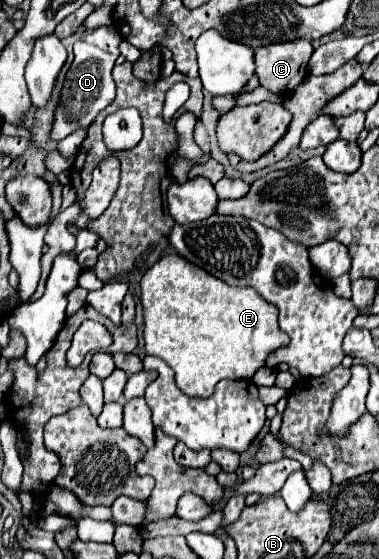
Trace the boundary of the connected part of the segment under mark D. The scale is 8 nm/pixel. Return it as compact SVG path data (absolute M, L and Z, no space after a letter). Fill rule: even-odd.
M99 27L93 33L75 41L73 45L75 59L67 71L65 83L61 87L61 99L57 103L53 117L53 127L51 127L53 141L61 141L81 127L89 127L95 121L95 117L107 105L111 105L111 101L115 99L115 83L111 77L111 69L115 65L115 59L119 57L121 41L123 35L117 29L109 29L109 27Z

